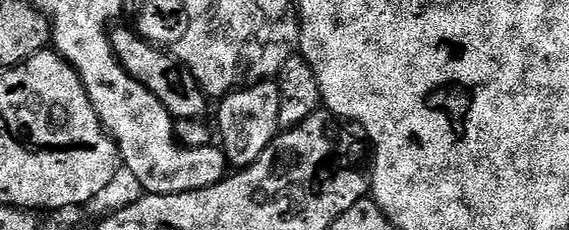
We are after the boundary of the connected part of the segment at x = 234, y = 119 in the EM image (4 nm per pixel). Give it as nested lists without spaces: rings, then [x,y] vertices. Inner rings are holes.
[[[262,80],[246,88],[228,93],[219,101],[220,109],[216,112],[216,124],[220,127],[219,147],[224,159],[233,169],[248,168],[276,141],[281,131],[278,122],[278,86],[276,80]]]

